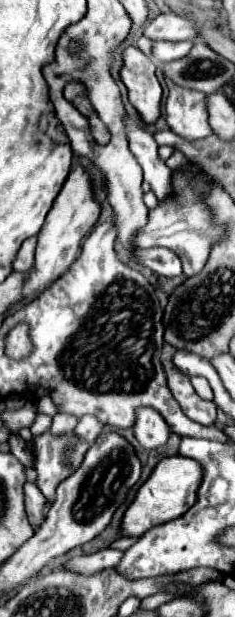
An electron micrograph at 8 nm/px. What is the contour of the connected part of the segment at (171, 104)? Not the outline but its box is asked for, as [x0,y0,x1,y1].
[166,83,212,139]

